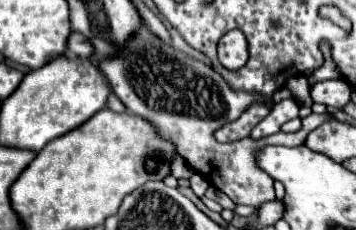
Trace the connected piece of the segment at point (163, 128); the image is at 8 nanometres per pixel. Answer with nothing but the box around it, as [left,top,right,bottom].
[100,29,334,207]

